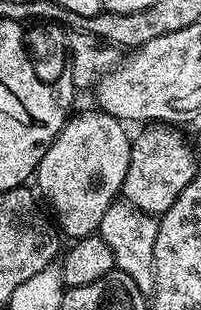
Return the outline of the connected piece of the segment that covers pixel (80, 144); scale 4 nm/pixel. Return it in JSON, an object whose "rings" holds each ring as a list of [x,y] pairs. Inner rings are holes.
{"rings":[[[80,113],[65,120],[59,135],[45,149],[34,174],[35,188],[56,212],[55,224],[65,238],[93,236],[100,228],[102,215],[121,196],[132,150],[130,133],[124,129],[125,122],[108,113]]]}

